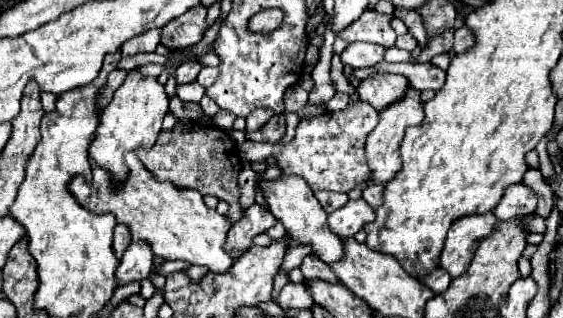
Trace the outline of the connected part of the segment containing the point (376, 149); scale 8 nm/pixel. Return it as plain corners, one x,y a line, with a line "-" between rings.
411,85
407,87
405,95
391,103
389,107
379,111
379,123
377,127
369,133
367,137
367,145
365,145
365,155
367,155
367,163
373,171
373,181
375,183
387,183
395,177
395,173
401,169
401,155
399,155
399,147
403,143
405,137
405,129
411,125
419,125
423,121
423,101
421,101
421,91
413,89

